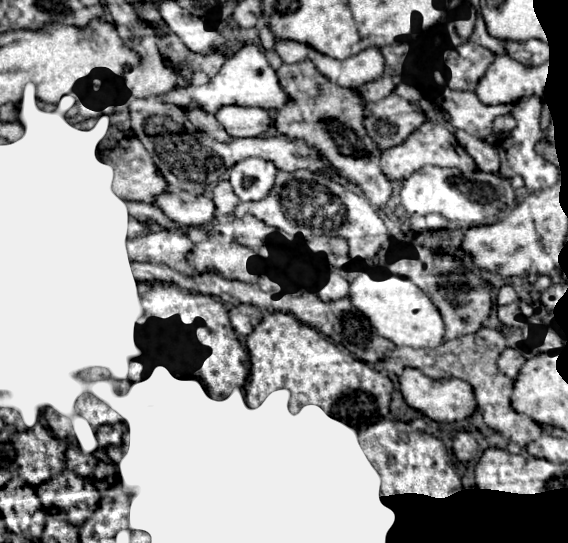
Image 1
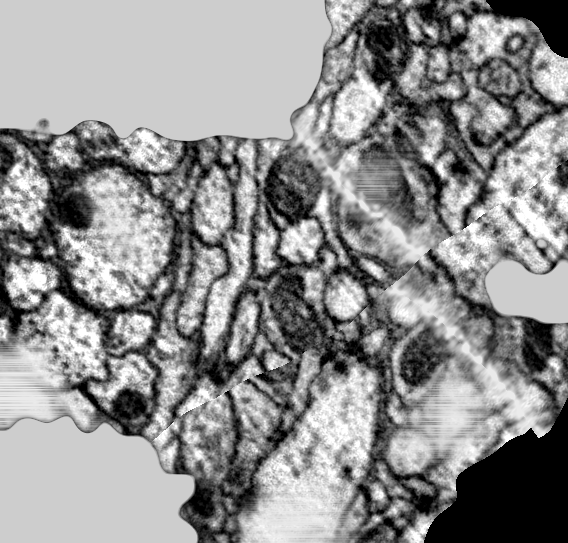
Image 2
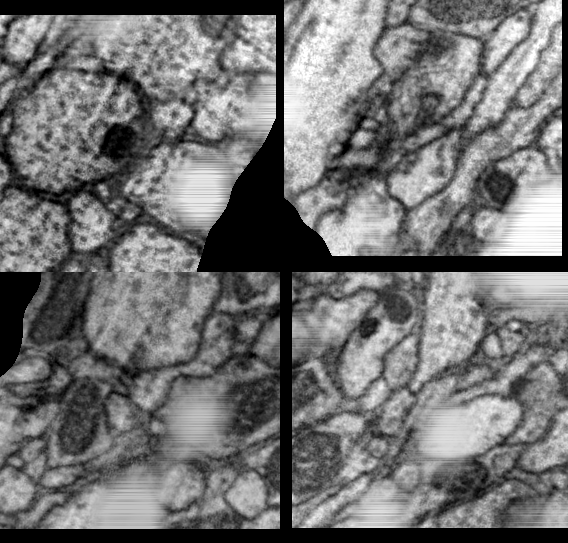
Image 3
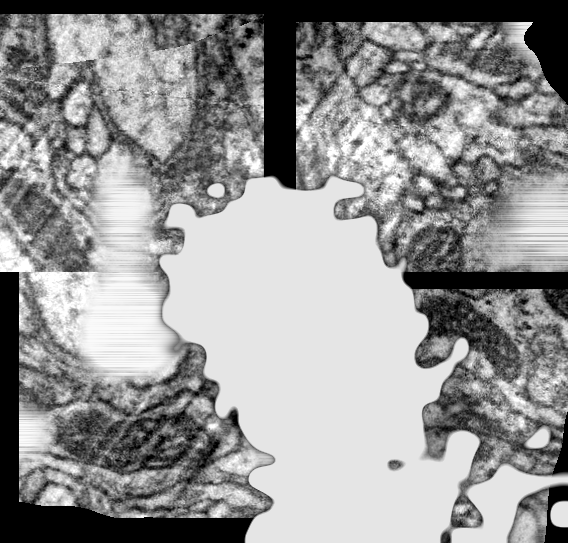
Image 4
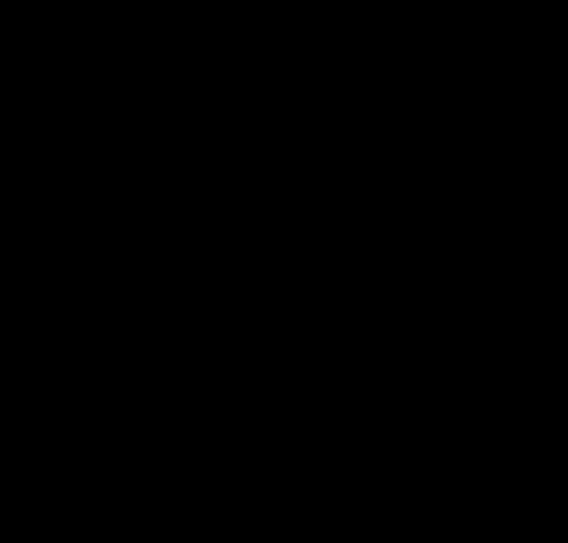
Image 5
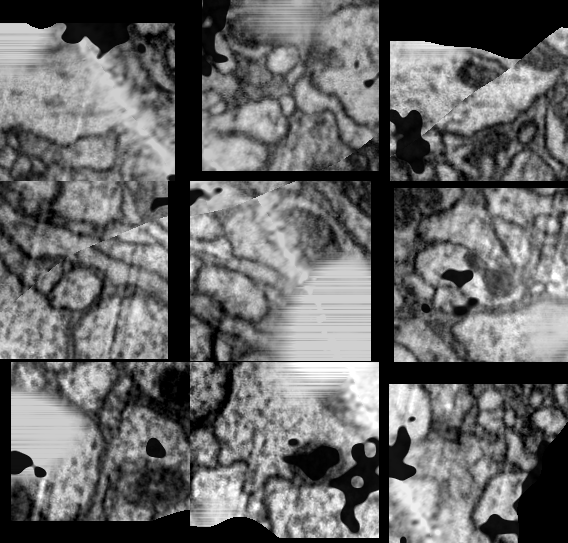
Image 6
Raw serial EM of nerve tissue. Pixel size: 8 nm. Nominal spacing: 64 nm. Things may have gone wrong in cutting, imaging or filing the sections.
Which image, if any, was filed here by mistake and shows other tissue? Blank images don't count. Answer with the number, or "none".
4

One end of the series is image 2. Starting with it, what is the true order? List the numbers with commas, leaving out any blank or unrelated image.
2, 3, 6, 1

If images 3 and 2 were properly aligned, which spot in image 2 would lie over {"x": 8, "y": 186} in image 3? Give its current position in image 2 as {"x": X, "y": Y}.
{"x": 107, "y": 325}

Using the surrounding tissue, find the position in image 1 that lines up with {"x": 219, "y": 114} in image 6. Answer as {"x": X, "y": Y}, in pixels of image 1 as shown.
{"x": 205, "y": 85}

